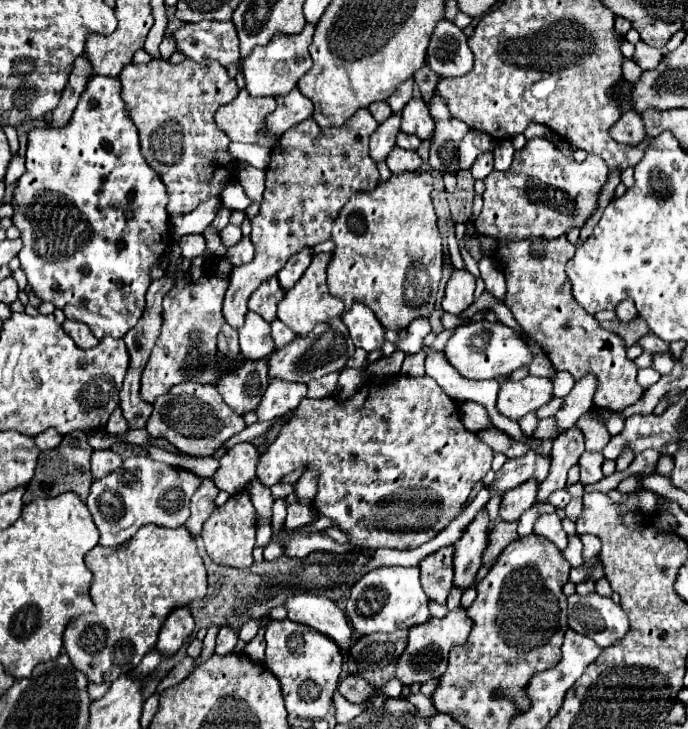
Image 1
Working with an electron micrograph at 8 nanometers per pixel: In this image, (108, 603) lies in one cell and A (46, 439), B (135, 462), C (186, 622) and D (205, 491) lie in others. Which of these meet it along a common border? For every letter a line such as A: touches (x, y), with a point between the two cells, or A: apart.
A: apart
B: touches (155, 525)
C: touches (165, 619)
D: touches (188, 529)

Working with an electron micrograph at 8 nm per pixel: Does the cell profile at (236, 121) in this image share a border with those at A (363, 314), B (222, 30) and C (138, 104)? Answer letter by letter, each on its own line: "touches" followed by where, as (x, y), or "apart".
A: apart
B: apart
C: touches (215, 120)

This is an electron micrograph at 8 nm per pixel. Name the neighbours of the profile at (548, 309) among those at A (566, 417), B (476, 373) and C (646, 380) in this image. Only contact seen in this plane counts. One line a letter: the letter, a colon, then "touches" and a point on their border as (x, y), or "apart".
A: touches (596, 383)
B: touches (548, 358)
C: touches (637, 380)

